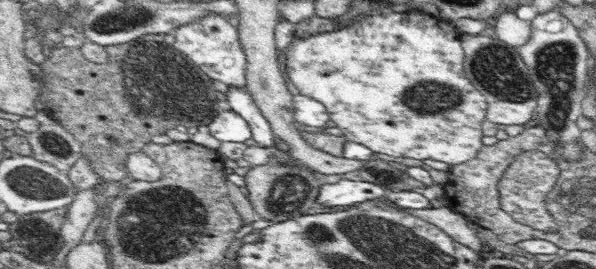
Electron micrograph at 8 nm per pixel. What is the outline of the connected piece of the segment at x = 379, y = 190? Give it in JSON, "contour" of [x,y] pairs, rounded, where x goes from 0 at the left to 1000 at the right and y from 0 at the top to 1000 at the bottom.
{"contour":[[[574,665],[560,684],[540,684],[534,729],[522,751],[537,766],[591,766],[606,751],[628,743],[649,717],[644,688],[616,673]]]}

